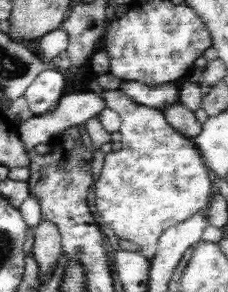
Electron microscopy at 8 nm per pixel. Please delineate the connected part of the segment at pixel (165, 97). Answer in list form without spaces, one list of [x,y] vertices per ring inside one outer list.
[[[122,82],[118,90],[121,95],[127,95],[133,104],[161,112],[180,104],[180,91],[175,84],[149,88],[138,82]]]

